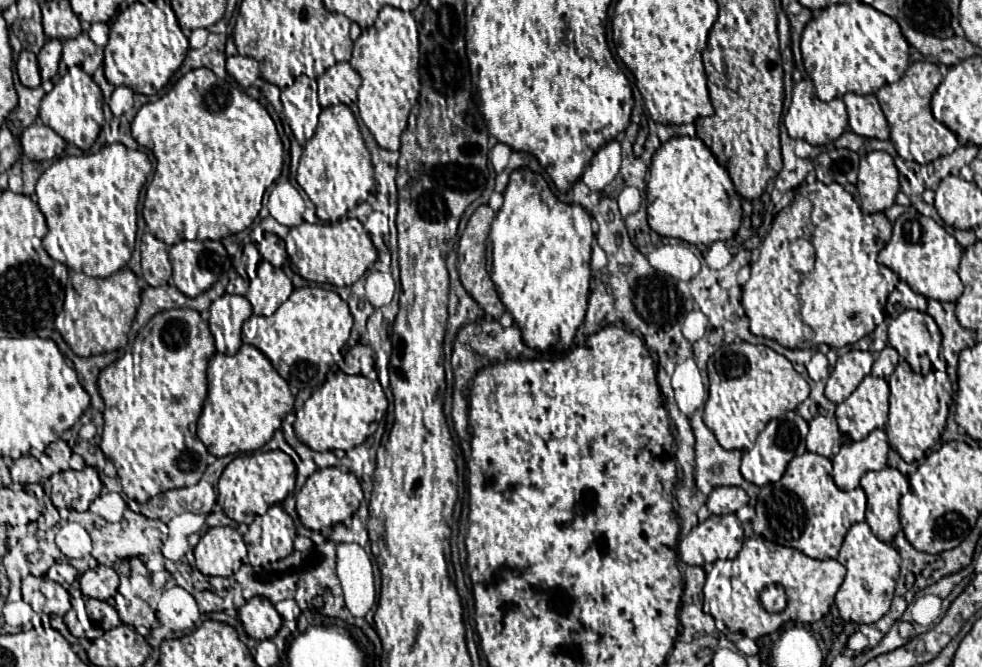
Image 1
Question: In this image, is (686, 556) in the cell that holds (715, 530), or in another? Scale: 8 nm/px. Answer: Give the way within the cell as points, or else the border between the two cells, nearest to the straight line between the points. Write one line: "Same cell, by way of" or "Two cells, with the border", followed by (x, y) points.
Same cell, by way of (702, 544), (691, 549)

